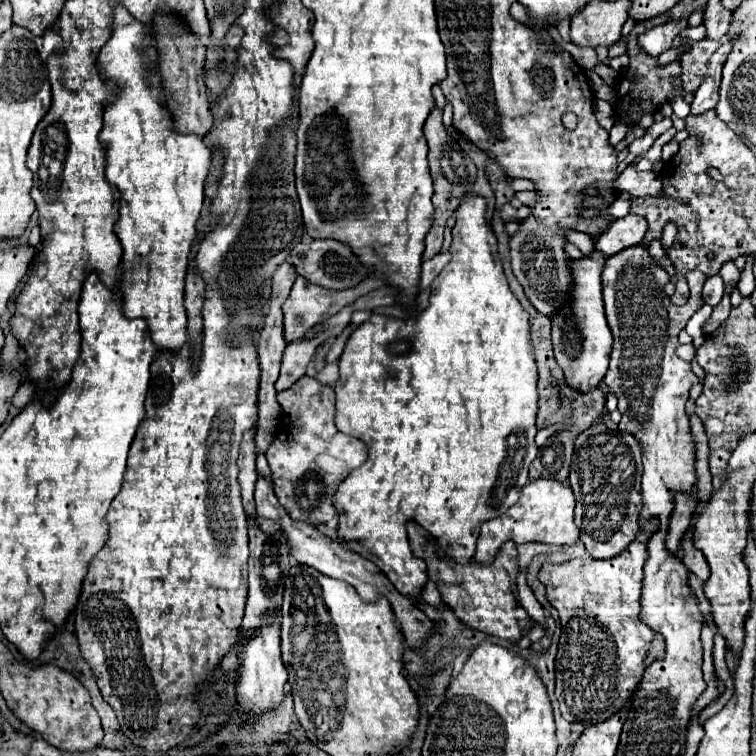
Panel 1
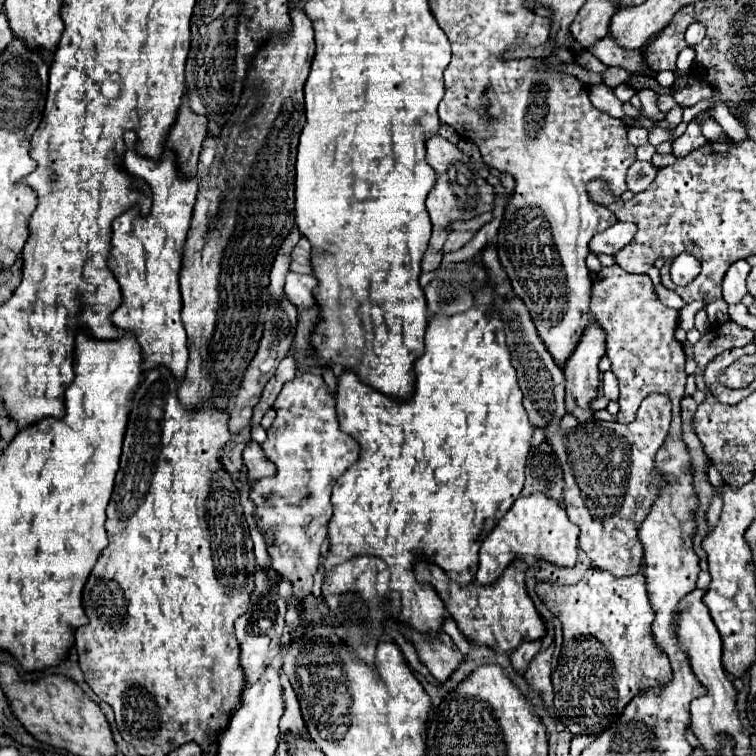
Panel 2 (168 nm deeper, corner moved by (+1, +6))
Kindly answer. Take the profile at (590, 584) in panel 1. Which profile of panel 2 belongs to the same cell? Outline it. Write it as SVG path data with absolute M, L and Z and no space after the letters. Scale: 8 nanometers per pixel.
M593 567L573 587L539 583L537 595L563 623L563 649L551 677L557 717L573 735L603 733L635 695L671 681L669 659L651 635L653 609L643 573L617 579Z

